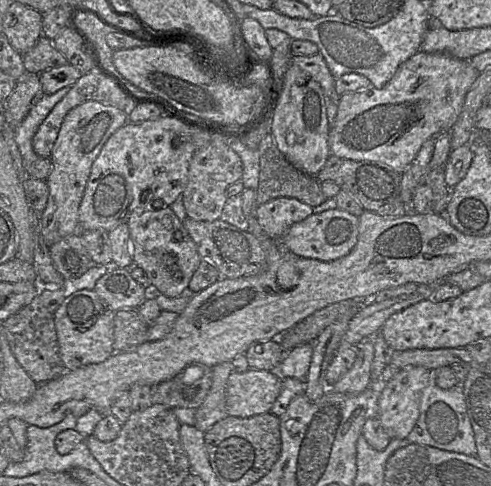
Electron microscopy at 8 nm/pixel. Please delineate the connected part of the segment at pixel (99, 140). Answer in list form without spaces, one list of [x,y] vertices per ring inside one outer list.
[[[86,101],[71,109],[64,117],[49,156],[52,170],[46,179],[48,186],[47,204],[43,212],[39,214],[39,232],[46,246],[50,247],[64,237],[79,231],[79,206],[89,179],[92,164],[109,137],[127,122],[127,111],[97,101]]]

